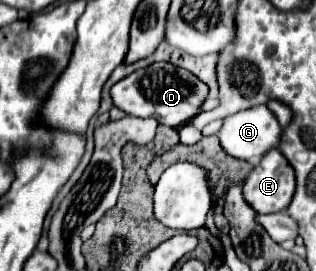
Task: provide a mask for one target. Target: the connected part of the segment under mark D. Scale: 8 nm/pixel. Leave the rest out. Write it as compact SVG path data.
M155 62L143 70L135 70L129 76L121 78L111 88L111 98L113 104L129 116L155 118L165 126L179 128L199 114L199 106L207 98L207 86L183 68L177 68L169 62Z

